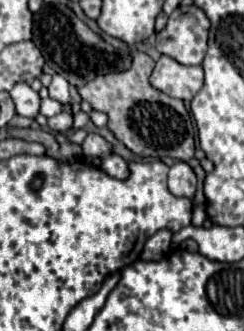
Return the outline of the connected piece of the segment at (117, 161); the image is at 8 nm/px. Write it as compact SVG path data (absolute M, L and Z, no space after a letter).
M111 155L111 157L103 159L101 169L105 173L109 173L111 177L119 177L119 179L127 177L127 161L123 157L119 157L119 155Z

